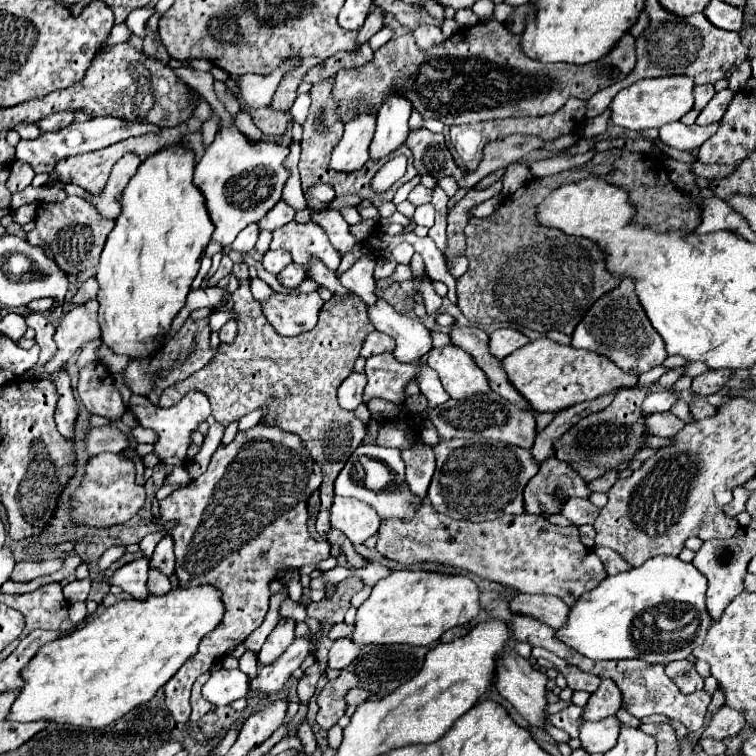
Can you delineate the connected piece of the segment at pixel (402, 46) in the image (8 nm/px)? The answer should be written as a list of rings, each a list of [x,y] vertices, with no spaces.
[[[496,19],[480,21],[472,27],[462,27],[450,39],[440,43],[436,49],[422,51],[414,45],[412,33],[402,37],[392,37],[384,47],[374,51],[374,59],[362,67],[354,69],[340,69],[334,83],[334,97],[340,101],[342,119],[344,123],[350,121],[354,115],[364,111],[378,111],[384,93],[396,81],[398,89],[412,101],[412,105],[422,113],[424,119],[440,119],[444,125],[462,125],[462,123],[478,123],[488,119],[506,119],[506,117],[528,117],[528,115],[544,115],[554,113],[560,109],[568,97],[590,99],[596,91],[606,89],[618,81],[622,81],[636,63],[636,55],[632,53],[634,37],[632,33],[624,33],[620,41],[598,61],[586,65],[572,65],[572,63],[542,63],[530,61],[522,51],[522,35],[512,33],[506,23]]]

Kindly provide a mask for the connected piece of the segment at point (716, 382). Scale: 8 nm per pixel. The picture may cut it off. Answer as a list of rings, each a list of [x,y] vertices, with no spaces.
[[[726,369],[724,371],[706,371],[706,373],[692,379],[692,391],[696,395],[716,393],[716,391],[720,391],[724,387],[728,377],[730,377],[730,373]]]

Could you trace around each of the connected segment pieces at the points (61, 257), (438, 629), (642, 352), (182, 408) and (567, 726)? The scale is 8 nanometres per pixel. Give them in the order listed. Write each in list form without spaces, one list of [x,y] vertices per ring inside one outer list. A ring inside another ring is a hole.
[[[66,197],[60,203],[40,203],[36,211],[36,227],[28,231],[26,239],[30,245],[42,247],[46,257],[54,259],[64,273],[74,275],[98,265],[112,227],[114,221],[100,217],[92,205],[82,205],[80,197]]]
[[[394,571],[376,583],[370,597],[360,605],[356,613],[356,629],[352,639],[362,645],[368,643],[406,643],[428,647],[442,637],[444,631],[454,625],[466,625],[480,613],[480,589],[462,573],[438,573],[438,571]]]
[[[624,279],[616,289],[610,293],[604,293],[582,317],[578,327],[572,333],[572,345],[580,349],[590,349],[600,355],[612,357],[620,369],[630,373],[644,373],[656,365],[660,365],[668,353],[664,349],[662,337],[656,333],[656,329],[650,325],[638,295],[634,293],[636,281]]]
[[[188,391],[182,397],[182,401],[170,409],[160,409],[156,405],[152,405],[148,397],[132,394],[128,409],[135,414],[142,427],[148,427],[158,433],[158,441],[154,443],[154,453],[160,457],[162,463],[168,463],[168,465],[186,465],[188,463],[186,449],[190,445],[190,433],[198,425],[198,423],[192,423],[190,419],[194,419],[194,415],[200,415],[198,419],[208,419],[206,415],[210,415],[208,397],[206,397],[206,393],[200,393],[200,391]]]
[[[570,705],[568,709],[552,715],[552,725],[556,725],[558,729],[564,729],[572,739],[576,739],[578,737],[578,729],[580,729],[580,725],[584,721],[582,715],[584,715],[584,707]]]

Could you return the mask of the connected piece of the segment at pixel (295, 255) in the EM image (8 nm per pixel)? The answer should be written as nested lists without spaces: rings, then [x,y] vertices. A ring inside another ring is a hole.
[[[288,223],[272,233],[270,249],[286,249],[296,263],[306,267],[308,257],[320,257],[330,271],[336,271],[340,265],[340,253],[332,249],[328,235],[316,223]]]

